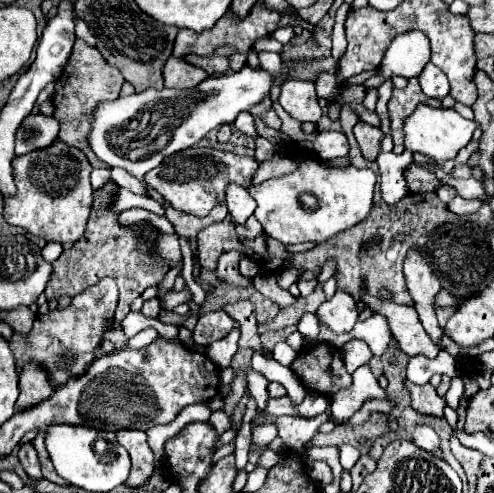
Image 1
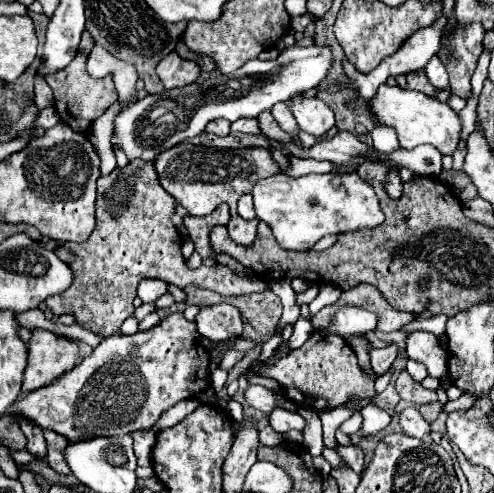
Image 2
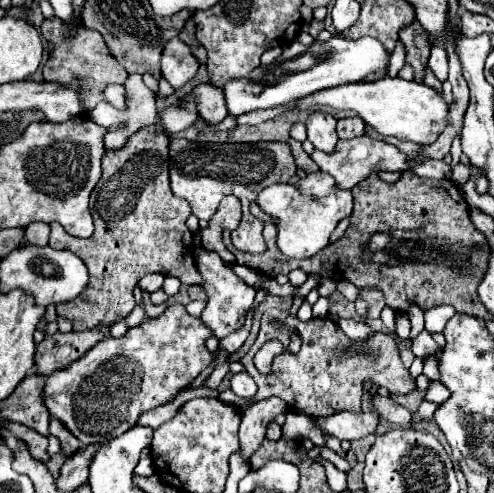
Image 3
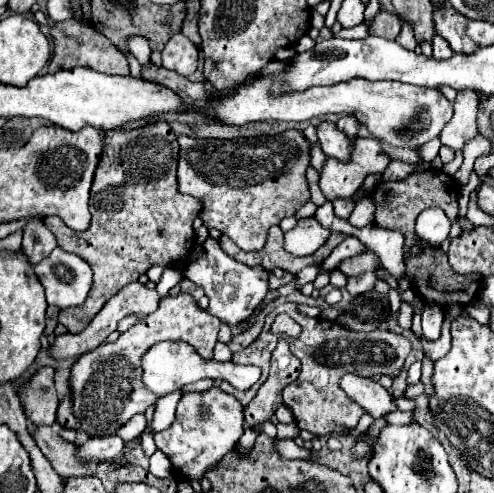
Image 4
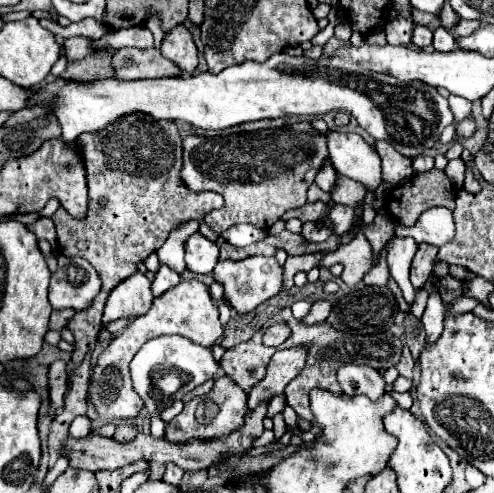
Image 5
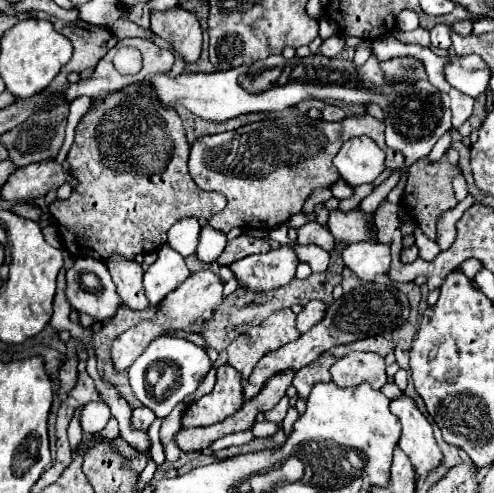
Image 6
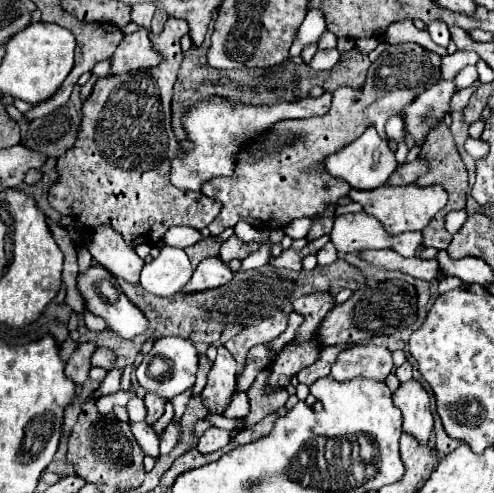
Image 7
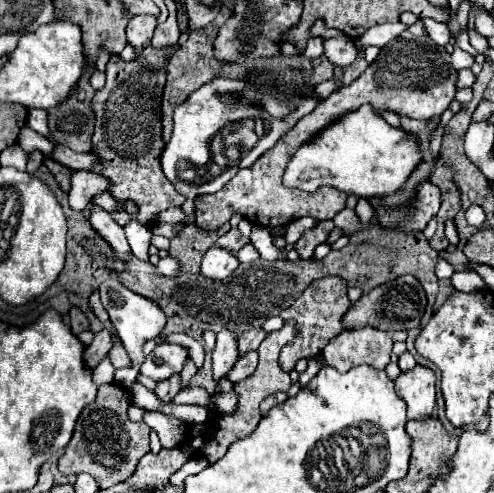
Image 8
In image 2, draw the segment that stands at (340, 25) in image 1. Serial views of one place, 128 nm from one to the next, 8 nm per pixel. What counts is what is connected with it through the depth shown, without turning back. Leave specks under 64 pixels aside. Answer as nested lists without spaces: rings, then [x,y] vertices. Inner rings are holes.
[[[442,15],[432,26],[428,26],[428,28],[420,28],[420,30],[416,30],[412,36],[408,36],[406,40],[404,40],[404,44],[392,54],[392,56],[388,56],[388,58],[384,58],[370,74],[360,74],[346,58],[342,60],[342,66],[344,66],[344,72],[346,72],[346,76],[354,82],[354,84],[358,84],[358,94],[364,98],[364,100],[372,100],[372,96],[376,94],[376,88],[380,86],[380,84],[384,84],[390,76],[400,76],[400,74],[410,74],[410,72],[418,72],[418,70],[424,70],[424,66],[426,66],[426,62],[440,50],[440,30],[444,28],[448,24],[447,18]]]

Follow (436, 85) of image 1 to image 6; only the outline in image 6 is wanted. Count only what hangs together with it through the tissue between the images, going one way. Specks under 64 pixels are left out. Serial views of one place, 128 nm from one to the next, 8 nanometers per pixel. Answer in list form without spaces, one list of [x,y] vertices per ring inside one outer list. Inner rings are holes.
[[[436,24],[436,26],[430,30],[430,34],[432,34],[432,44],[434,44],[436,48],[448,50],[448,48],[452,46],[452,42],[450,42],[450,26],[446,26],[446,24]]]

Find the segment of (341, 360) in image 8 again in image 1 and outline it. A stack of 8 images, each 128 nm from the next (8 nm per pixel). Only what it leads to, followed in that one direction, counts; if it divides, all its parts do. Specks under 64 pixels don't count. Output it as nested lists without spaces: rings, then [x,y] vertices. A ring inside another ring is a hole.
[[[422,424],[422,426],[416,426],[416,430],[414,430],[414,444],[420,446],[422,450],[434,454],[436,450],[440,450],[440,436],[434,432],[432,426]]]

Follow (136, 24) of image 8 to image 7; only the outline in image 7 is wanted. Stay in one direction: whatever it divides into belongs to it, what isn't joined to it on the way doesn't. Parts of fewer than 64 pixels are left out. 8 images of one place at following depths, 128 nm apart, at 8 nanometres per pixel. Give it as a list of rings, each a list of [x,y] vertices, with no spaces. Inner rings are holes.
[[[142,28],[130,36],[124,36],[124,40],[118,44],[116,52],[110,58],[110,72],[108,74],[124,74],[130,70],[146,70],[158,66],[162,60],[160,52],[152,48],[152,42],[148,38],[148,32]]]

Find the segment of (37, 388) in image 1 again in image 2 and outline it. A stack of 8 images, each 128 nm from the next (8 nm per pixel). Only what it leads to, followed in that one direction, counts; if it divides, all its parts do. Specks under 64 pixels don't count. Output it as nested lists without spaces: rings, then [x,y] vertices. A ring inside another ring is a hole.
[[[32,330],[28,340],[28,364],[24,370],[22,392],[34,392],[60,378],[78,364],[78,344],[48,330]]]

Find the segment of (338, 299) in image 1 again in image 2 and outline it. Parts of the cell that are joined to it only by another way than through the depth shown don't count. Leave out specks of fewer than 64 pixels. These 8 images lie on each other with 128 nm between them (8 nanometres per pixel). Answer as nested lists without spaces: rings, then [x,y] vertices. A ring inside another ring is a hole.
[[[346,304],[346,306],[340,306],[338,312],[332,316],[328,330],[342,338],[348,338],[352,334],[364,334],[368,330],[376,330],[376,324],[378,324],[378,318],[374,312]]]

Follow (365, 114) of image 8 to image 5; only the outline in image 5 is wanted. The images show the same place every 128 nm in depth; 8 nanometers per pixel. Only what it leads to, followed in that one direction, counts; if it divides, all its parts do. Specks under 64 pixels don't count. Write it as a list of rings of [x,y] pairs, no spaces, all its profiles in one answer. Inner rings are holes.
[[[330,130],[326,138],[328,160],[338,174],[360,182],[368,190],[372,188],[372,192],[382,184],[380,156],[364,142],[362,136]]]

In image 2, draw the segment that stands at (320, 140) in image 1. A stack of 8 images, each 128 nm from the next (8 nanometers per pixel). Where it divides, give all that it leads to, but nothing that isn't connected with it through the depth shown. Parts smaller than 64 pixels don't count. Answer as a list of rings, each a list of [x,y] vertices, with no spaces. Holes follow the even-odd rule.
[[[336,132],[334,138],[324,140],[324,142],[316,142],[314,148],[304,150],[296,146],[296,156],[302,158],[316,158],[316,160],[330,160],[336,164],[346,164],[350,162],[356,154],[370,150],[370,146],[362,144],[354,134],[350,132]]]

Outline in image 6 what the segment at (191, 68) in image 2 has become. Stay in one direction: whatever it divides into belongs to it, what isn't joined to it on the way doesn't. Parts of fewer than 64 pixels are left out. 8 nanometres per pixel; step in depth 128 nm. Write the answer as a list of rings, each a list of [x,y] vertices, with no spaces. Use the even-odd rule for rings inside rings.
[[[184,8],[154,12],[150,18],[150,29],[160,38],[168,40],[186,63],[194,63],[200,58],[203,32],[192,12]]]

